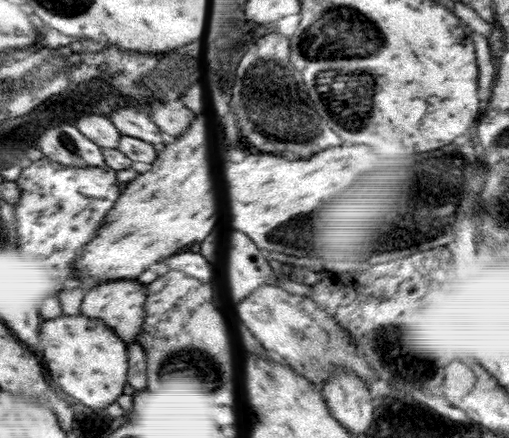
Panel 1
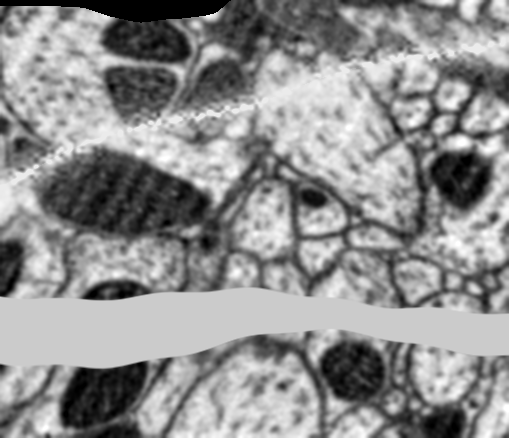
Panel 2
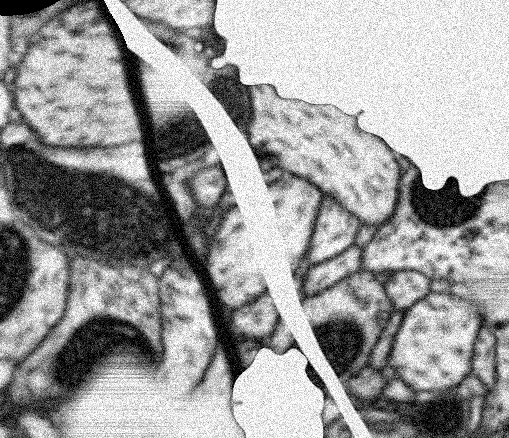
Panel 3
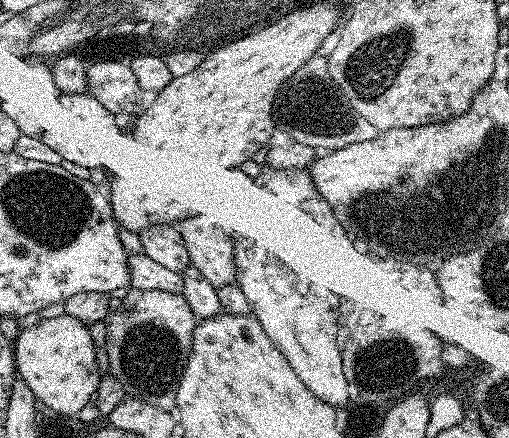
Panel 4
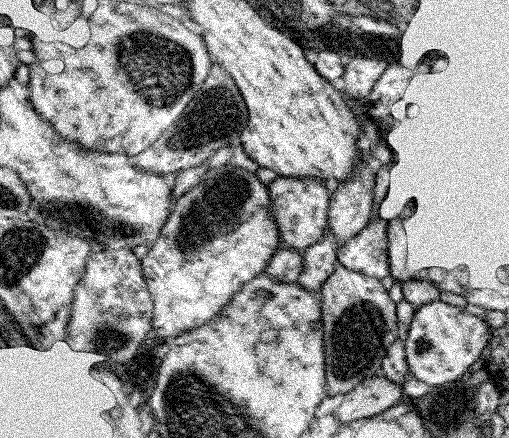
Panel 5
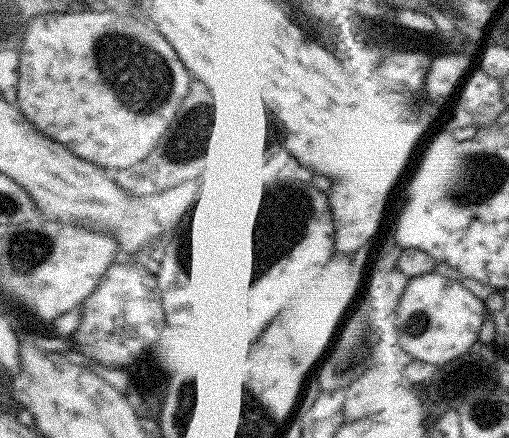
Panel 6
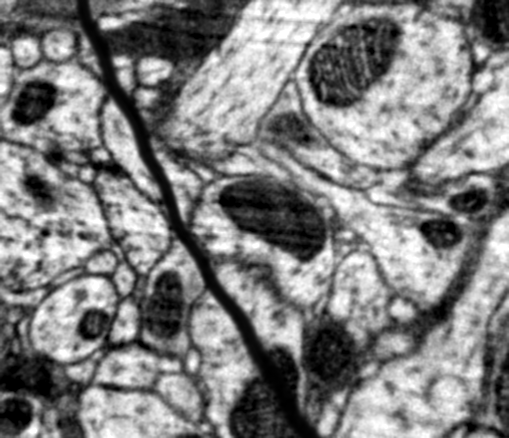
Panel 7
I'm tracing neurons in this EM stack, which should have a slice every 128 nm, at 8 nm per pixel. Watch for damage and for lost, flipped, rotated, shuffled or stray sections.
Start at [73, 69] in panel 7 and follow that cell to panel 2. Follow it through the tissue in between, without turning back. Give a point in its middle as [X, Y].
[410, 114]

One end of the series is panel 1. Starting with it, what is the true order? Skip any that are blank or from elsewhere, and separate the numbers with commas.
1, 2, 3, 4, 5, 6, 7

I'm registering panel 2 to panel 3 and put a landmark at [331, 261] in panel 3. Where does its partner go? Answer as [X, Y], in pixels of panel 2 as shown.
[329, 232]

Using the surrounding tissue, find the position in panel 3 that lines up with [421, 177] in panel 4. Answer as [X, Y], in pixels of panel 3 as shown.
[98, 183]

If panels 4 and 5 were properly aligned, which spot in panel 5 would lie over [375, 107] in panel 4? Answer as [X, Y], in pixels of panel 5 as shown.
[150, 125]

